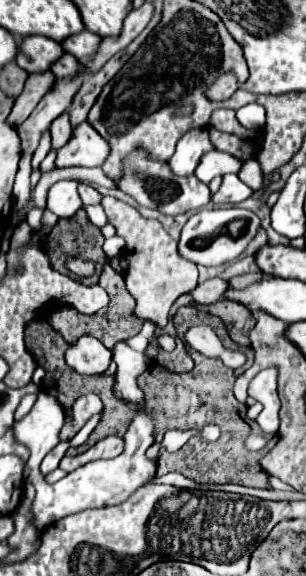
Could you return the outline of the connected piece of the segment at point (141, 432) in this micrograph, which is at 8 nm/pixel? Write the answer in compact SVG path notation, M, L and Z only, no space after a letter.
M138 413L138 415L134 415L134 419L124 435L126 449L120 457L110 459L110 461L86 463L52 485L46 483L44 477L36 477L34 481L30 481L36 489L36 499L32 503L32 511L34 513L54 513L54 521L58 521L66 515L72 515L72 513L78 513L84 509L118 505L118 503L126 501L140 485L148 483L156 473L156 463L152 463L146 457L148 447L154 443L152 429L154 429L152 419L146 413Z

